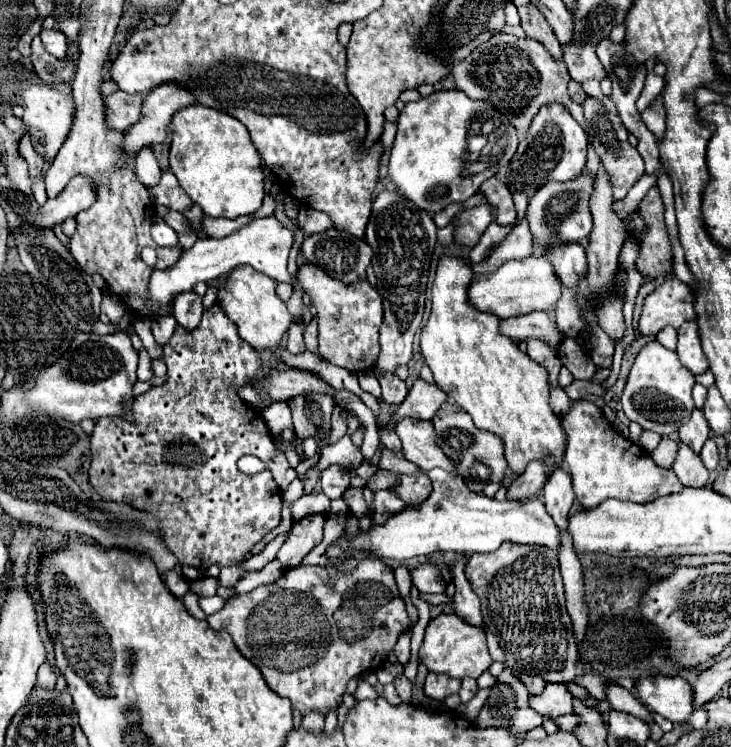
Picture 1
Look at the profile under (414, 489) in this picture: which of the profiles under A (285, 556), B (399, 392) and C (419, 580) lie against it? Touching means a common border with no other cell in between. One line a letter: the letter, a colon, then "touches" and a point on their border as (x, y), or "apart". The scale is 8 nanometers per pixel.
A: apart
B: apart
C: apart

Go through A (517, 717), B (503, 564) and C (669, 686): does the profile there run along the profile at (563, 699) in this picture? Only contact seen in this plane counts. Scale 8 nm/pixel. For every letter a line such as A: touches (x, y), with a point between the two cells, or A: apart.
A: touches (536, 712)
B: touches (556, 681)
C: apart

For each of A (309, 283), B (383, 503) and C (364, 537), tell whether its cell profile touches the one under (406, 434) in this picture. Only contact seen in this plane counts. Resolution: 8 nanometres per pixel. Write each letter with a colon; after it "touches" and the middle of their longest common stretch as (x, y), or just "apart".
A: apart
B: apart
C: touches (442, 468)

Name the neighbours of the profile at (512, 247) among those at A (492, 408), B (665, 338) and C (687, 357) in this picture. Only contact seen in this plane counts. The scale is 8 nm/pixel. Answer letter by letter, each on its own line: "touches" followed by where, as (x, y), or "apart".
A: touches (472, 270)
B: apart
C: apart

